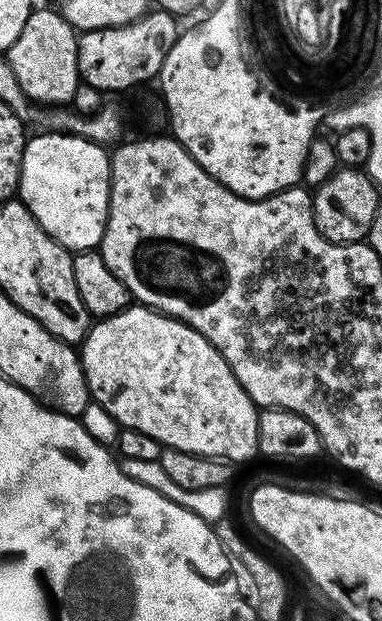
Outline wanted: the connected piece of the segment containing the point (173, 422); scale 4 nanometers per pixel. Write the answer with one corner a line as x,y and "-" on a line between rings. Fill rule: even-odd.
131,305
126,310
109,315
106,319
98,319
86,334
86,339
80,344
80,358
82,372
86,378
86,384
90,390
90,398
99,403
118,423
119,428
148,433
163,448
174,447
178,451
187,451
193,455
206,455
209,459
228,459
235,465
241,465
245,459
259,454
258,449
258,417
259,408
248,397
248,393
236,381
232,369
224,361
224,357
209,343
196,329
192,329
187,323
181,323
178,319
171,319
169,315
153,310
145,305

